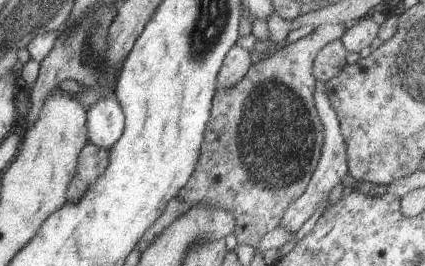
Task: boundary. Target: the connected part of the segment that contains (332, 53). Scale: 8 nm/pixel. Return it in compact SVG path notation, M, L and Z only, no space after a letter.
M336 40L327 45L318 58L315 59L313 71L318 82L326 83L338 77L346 67L348 50L342 40Z

